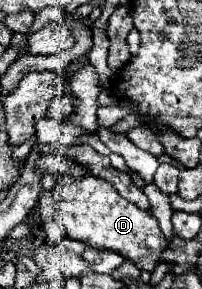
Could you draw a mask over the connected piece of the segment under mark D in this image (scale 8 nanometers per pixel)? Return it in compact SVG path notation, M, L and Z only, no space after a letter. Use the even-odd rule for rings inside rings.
M60 175L55 193L59 201L55 219L63 223L71 239L83 241L91 247L117 251L143 271L153 271L159 255L169 247L165 235L159 229L159 221L149 211L143 211L135 203L129 203L125 197L121 197L117 189L105 179L95 175L85 175L79 179Z

